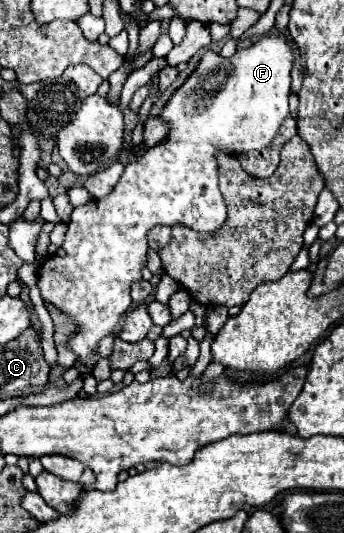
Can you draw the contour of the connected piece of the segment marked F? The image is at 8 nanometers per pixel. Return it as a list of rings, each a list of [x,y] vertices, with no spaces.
[[[268,33],[248,49],[236,51],[232,57],[224,59],[214,51],[206,51],[196,71],[190,79],[172,95],[162,111],[162,119],[170,123],[170,135],[166,143],[150,147],[134,163],[126,165],[114,191],[104,199],[94,199],[82,207],[76,207],[66,239],[64,257],[46,257],[40,267],[38,287],[44,301],[50,301],[58,311],[74,317],[80,323],[80,331],[70,341],[70,349],[86,359],[94,353],[98,341],[120,323],[120,319],[132,307],[130,285],[142,279],[142,267],[146,265],[146,231],[154,225],[174,225],[182,223],[198,233],[214,233],[226,221],[226,203],[218,189],[218,171],[214,153],[242,153],[250,149],[268,147],[274,139],[280,123],[290,115],[288,95],[290,95],[290,73],[294,63],[292,41],[282,33]]]

